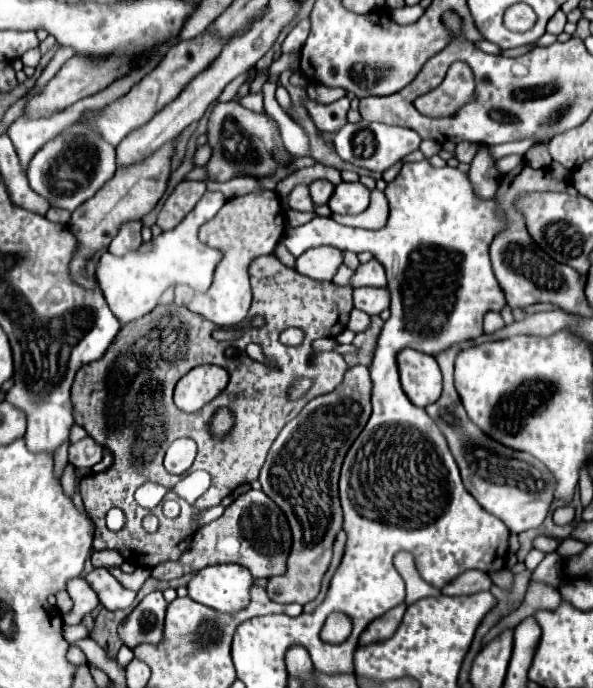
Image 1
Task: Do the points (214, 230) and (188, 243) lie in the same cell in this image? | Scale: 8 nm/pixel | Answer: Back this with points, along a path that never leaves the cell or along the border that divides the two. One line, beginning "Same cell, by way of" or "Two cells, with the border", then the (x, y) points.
Two cells, with the border (214, 275), (216, 266), (222, 259), (221, 251), (200, 242), (198, 234), (201, 225), (214, 218), (219, 212), (220, 205), (225, 204), (228, 199)

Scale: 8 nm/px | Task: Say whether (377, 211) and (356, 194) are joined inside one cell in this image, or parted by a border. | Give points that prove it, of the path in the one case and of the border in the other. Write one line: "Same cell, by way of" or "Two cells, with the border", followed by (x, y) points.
Two cells, with the border (333, 214), (356, 215), (360, 212), (364, 212), (364, 210), (366, 210), (366, 208), (368, 208), (368, 206), (370, 205), (371, 191)

